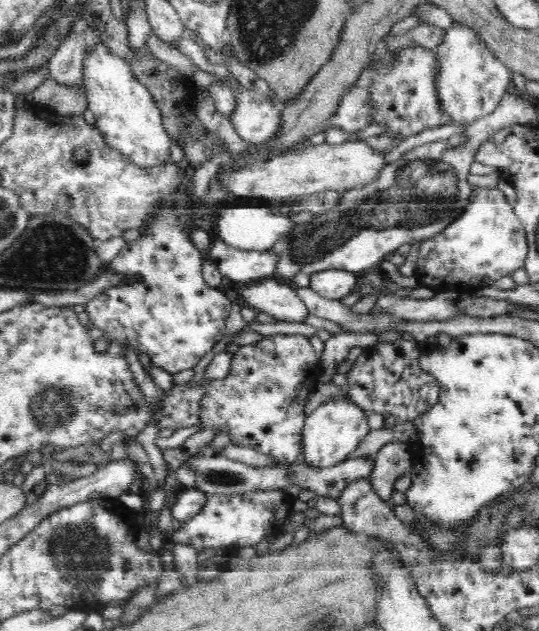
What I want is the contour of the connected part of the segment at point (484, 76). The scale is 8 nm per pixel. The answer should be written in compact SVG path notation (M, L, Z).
M455 23L447 30L436 54L439 55L441 70L438 77L441 105L457 126L461 124L469 127L473 121L492 113L500 104L509 84L512 84L513 71L495 58L476 30L466 24Z

